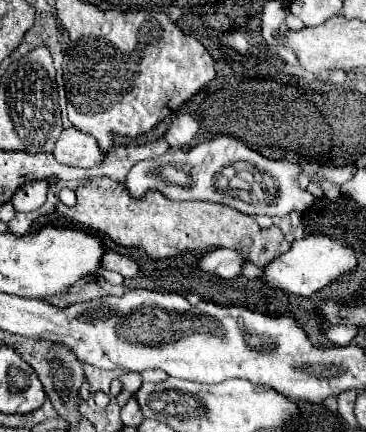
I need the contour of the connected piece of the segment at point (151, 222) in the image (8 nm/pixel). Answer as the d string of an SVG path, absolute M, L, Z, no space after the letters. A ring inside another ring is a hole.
M93 177L77 187L75 207L67 209L63 203L57 203L55 209L67 219L105 233L119 245L143 249L153 259L175 257L185 251L211 251L217 247L227 247L245 255L253 265L263 267L289 249L289 243L279 227L261 229L253 217L227 205L205 201L171 201L161 191L147 191L141 199L135 199L125 187L109 177Z

